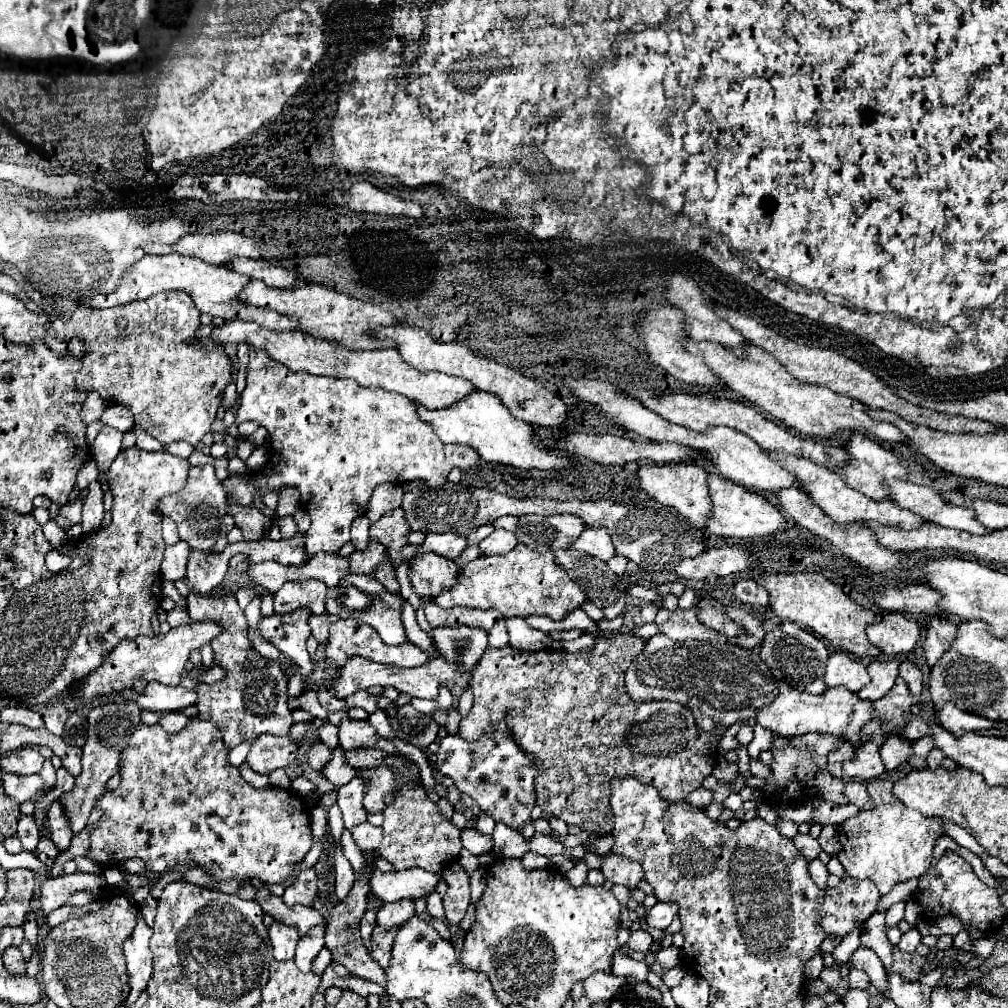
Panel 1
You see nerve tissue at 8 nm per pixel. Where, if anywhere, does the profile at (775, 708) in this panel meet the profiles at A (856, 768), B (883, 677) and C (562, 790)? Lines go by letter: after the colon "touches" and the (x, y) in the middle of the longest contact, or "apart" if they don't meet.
A: touches (867, 741)
B: touches (865, 699)
C: touches (664, 699)

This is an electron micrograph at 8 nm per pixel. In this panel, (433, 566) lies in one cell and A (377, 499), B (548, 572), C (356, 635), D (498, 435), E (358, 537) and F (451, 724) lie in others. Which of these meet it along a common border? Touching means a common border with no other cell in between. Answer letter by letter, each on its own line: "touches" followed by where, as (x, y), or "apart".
A: apart
B: touches (451, 588)
C: apart
D: apart
E: apart
F: apart

